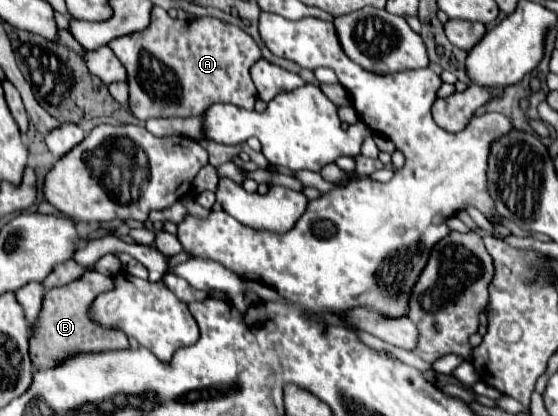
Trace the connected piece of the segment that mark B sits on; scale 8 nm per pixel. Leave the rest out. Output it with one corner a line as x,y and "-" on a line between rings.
96,270
84,272
74,282
52,288
46,292
40,316
34,326
30,326
30,358
34,372
56,368
68,358
76,354
92,354
92,352
108,352
108,350
128,350
128,338
120,330
102,330
92,326
88,318
88,308
94,298
112,286
110,276
104,276

